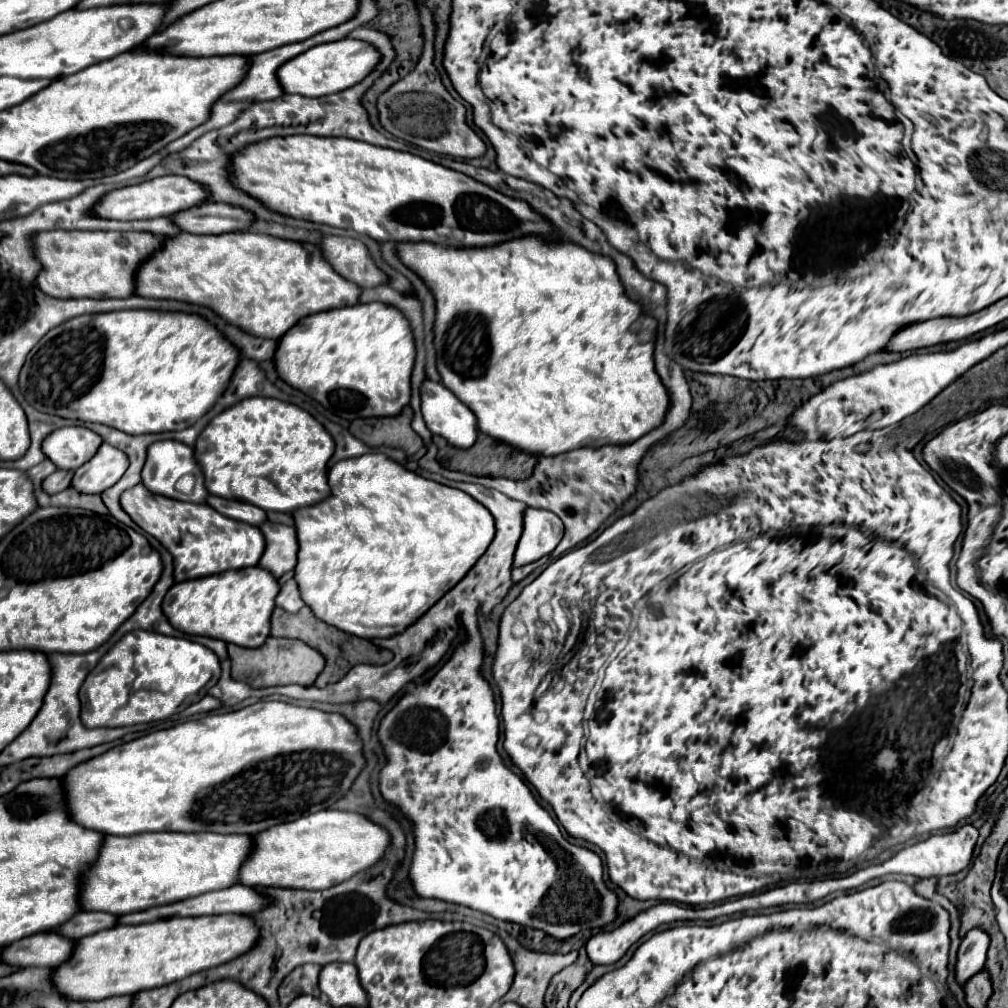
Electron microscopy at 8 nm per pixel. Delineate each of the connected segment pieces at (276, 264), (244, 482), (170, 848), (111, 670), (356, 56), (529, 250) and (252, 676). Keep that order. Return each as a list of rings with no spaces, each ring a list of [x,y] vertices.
[[[179,233],[167,239],[165,247],[143,263],[137,271],[137,295],[151,299],[177,299],[211,307],[225,321],[249,331],[257,337],[281,339],[303,317],[337,307],[357,305],[361,287],[341,277],[325,259],[319,245],[263,235],[263,233],[223,233],[223,235],[191,235]]]
[[[249,397],[233,407],[221,411],[209,421],[195,443],[195,457],[205,475],[205,487],[211,495],[225,499],[239,499],[261,507],[263,511],[295,511],[299,507],[315,505],[331,495],[327,485],[327,463],[335,451],[335,441],[327,429],[305,409],[271,399]]]
[[[139,833],[129,837],[107,837],[107,847],[103,847],[99,855],[99,863],[95,863],[95,875],[91,875],[91,883],[87,883],[83,893],[83,903],[87,903],[87,911],[107,911],[113,915],[125,915],[143,911],[147,907],[155,907],[159,903],[175,903],[179,899],[187,899],[191,895],[201,895],[207,891],[219,891],[223,887],[231,887],[239,883],[241,865],[253,853],[255,837],[253,835],[221,835],[221,833]]]
[[[155,631],[130,632],[103,655],[99,665],[83,681],[79,691],[81,721],[87,727],[125,727],[165,719],[173,715],[173,711],[177,711],[187,699],[201,695],[209,681],[213,685],[219,679],[219,673],[219,657],[195,641],[161,635]]]
[[[341,39],[341,41],[311,47],[303,55],[285,63],[279,69],[279,83],[283,83],[285,93],[297,93],[305,97],[323,97],[323,95],[345,91],[361,83],[367,75],[375,71],[379,63],[381,63],[381,53],[371,43],[359,41],[359,39]]]
[[[519,239],[519,243],[503,243],[503,247],[493,247],[491,251],[451,251],[451,247],[435,247],[431,243],[401,243],[399,257],[431,287],[437,299],[437,319],[433,327],[437,371],[443,385],[447,385],[449,391],[453,391],[455,397],[459,397],[475,413],[481,433],[507,445],[519,447],[529,455],[543,455],[565,453],[575,447],[585,447],[585,443],[593,443],[595,449],[603,445],[629,445],[647,435],[651,429],[663,425],[663,419],[671,407],[671,399],[653,363],[657,323],[653,317],[643,313],[639,303],[627,299],[623,283],[615,271],[615,263],[611,263],[609,257],[589,253],[587,249],[571,241],[551,243],[551,247],[547,247],[547,243],[539,243],[539,239]]]
[[[269,637],[259,649],[243,649],[237,645],[227,645],[231,675],[251,687],[271,687],[271,685],[313,685],[317,675],[325,667],[325,657],[299,639],[277,639]]]

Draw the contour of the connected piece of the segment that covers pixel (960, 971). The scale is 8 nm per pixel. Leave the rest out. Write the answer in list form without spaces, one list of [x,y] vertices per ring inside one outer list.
[[[975,927],[971,931],[967,931],[967,935],[963,937],[961,945],[959,945],[959,953],[957,953],[957,981],[965,983],[969,977],[973,977],[975,973],[979,973],[979,969],[985,967],[985,953],[989,947],[989,935]]]

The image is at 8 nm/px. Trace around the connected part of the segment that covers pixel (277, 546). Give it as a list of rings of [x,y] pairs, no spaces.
[[[265,521],[259,525],[259,529],[263,531],[267,543],[259,567],[273,573],[275,579],[285,575],[287,571],[293,571],[297,565],[297,551],[299,551],[295,527]]]

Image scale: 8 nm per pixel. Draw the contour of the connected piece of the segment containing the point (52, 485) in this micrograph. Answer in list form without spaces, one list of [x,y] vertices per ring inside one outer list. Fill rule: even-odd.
[[[59,469],[59,471],[55,471],[55,473],[51,473],[45,481],[43,481],[43,489],[47,491],[47,493],[59,493],[59,491],[63,491],[63,489],[67,489],[69,485],[71,485],[71,479],[73,479],[73,471],[63,471],[63,469]]]

